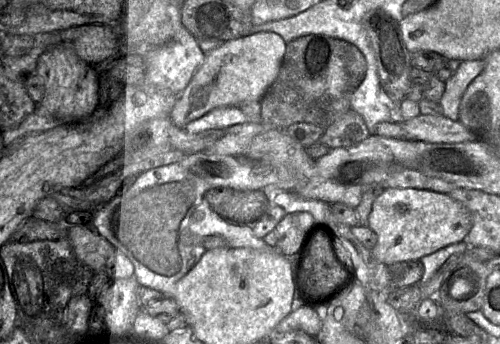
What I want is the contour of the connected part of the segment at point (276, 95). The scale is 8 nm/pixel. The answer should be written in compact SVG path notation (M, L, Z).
M322 34L298 37L286 44L277 78L260 100L267 131L285 130L294 123L312 123L324 129L351 110L351 98L365 78L367 64L353 44Z

